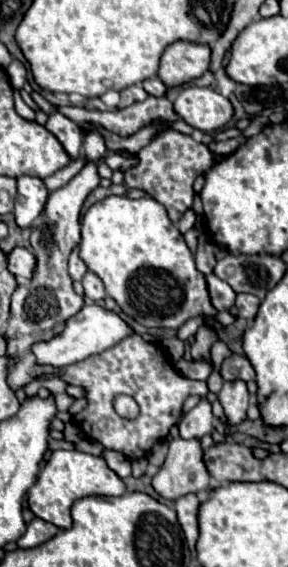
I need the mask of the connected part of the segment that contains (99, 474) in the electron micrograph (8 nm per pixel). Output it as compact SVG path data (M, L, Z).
M55 450L39 472L37 482L31 486L27 494L27 502L31 512L55 524L57 528L71 528L71 504L85 496L121 496L125 494L123 480L109 470L101 456L77 452L77 450Z

